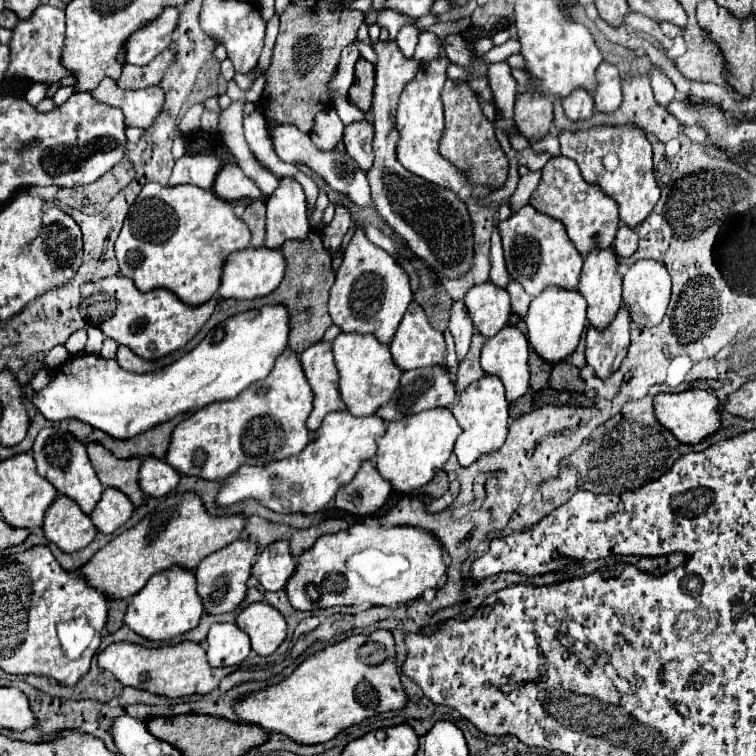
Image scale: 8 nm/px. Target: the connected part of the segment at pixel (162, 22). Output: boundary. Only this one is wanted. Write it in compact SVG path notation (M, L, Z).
M165 7L157 19L137 29L127 43L127 63L147 65L159 53L163 53L173 41L177 21L179 21L177 7Z

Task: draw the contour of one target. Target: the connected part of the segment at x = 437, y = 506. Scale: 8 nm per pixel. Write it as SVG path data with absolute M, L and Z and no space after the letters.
M451 481L451 487L449 487L449 491L447 491L447 493L443 493L441 497L433 499L433 501L429 503L427 511L431 511L431 513L437 513L437 511L443 511L443 509L447 509L447 507L449 507L449 505L455 501L457 493L459 493L459 481Z

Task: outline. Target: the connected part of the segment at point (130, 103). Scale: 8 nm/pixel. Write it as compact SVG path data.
M103 79L91 91L91 95L93 99L105 105L121 109L127 127L143 127L143 129L153 125L165 103L165 93L159 85L151 89L131 91L131 89L121 89L113 79Z

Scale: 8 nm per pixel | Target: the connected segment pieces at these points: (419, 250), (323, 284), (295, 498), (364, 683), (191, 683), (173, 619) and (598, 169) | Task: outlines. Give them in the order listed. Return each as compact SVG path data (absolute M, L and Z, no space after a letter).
M375 41L373 51L377 55L375 63L375 89L373 89L373 155L375 161L365 177L371 187L371 201L377 213L393 227L393 231L409 245L409 249L423 259L429 269L447 277L459 277L459 273L467 273L467 265L471 265L471 219L467 213L459 213L459 207L465 203L451 193L449 189L439 189L437 185L429 185L421 177L413 177L397 159L397 141L399 131L395 123L399 95L403 85L415 77L419 69L419 61L407 59L397 41Z
M315 229L309 231L307 239L285 241L281 249L283 249L283 255L287 259L287 269L285 269L285 277L283 277L279 289L275 289L275 293L269 293L267 297L257 297L257 299L251 299L251 301L221 299L209 325L219 323L227 315L233 315L233 313L259 309L259 307L269 305L269 303L281 303L281 305L285 305L289 309L289 315L291 315L289 347L295 349L297 353L303 353L303 349L307 349L307 345L323 339L323 333L333 325L333 321L331 321L331 317L327 313L327 299L329 299L329 289L331 289L331 285L335 281L335 271L331 267L331 253L325 251L321 235Z
M335 411L323 419L323 425L315 431L303 453L273 461L265 467L241 467L235 475L227 477L217 495L219 505L231 505L243 499L259 499L265 507L277 513L301 511L317 513L321 511L337 493L341 485L353 479L361 461L373 459L377 453L375 439L387 431L385 421L379 415L355 417L349 411Z
M377 629L369 635L353 635L329 645L295 667L295 671L267 689L253 691L233 705L241 723L259 725L263 731L281 733L295 743L325 743L339 731L375 713L401 709L407 697L395 667L391 631Z
M119 641L105 647L99 653L97 663L103 671L111 671L123 685L147 689L149 693L167 695L167 697L209 693L211 689L217 687L217 683L227 673L235 671L235 667L211 667L207 663L205 649L195 641L181 641L177 645L165 645L165 647L153 647L153 649Z
M175 565L173 569L153 575L147 581L147 585L129 599L125 623L145 639L167 641L197 627L201 613L203 613L203 601L197 593L195 573L185 567Z
M633 123L597 125L583 131L559 131L561 155L573 159L585 181L597 183L609 197L619 203L619 217L625 225L639 225L659 201L659 185L653 175L651 143L645 131Z

